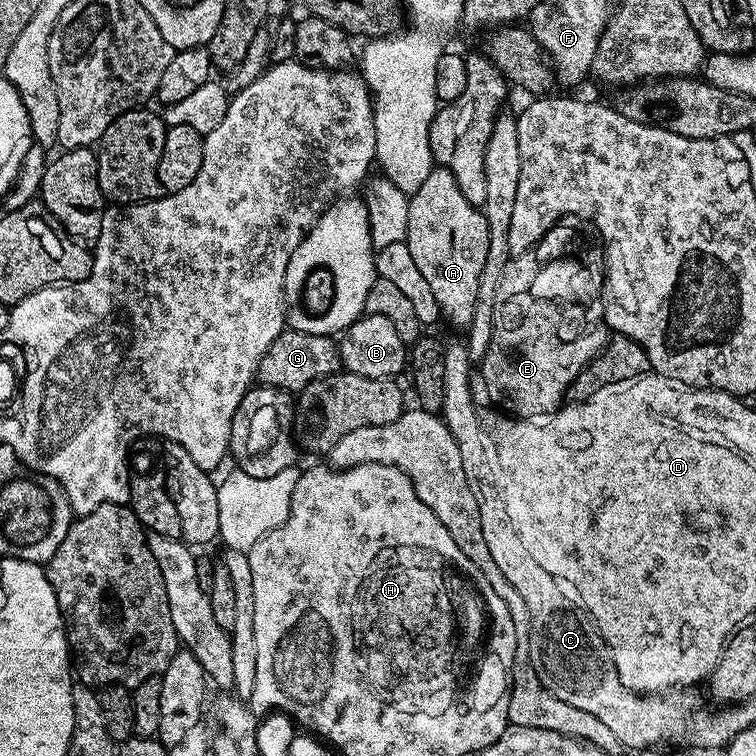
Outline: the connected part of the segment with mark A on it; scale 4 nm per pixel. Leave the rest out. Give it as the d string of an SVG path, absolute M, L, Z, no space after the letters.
M439 166L433 167L408 204L407 250L429 283L445 321L465 327L476 309L478 283L489 250L489 226L483 211L466 200L454 174Z

